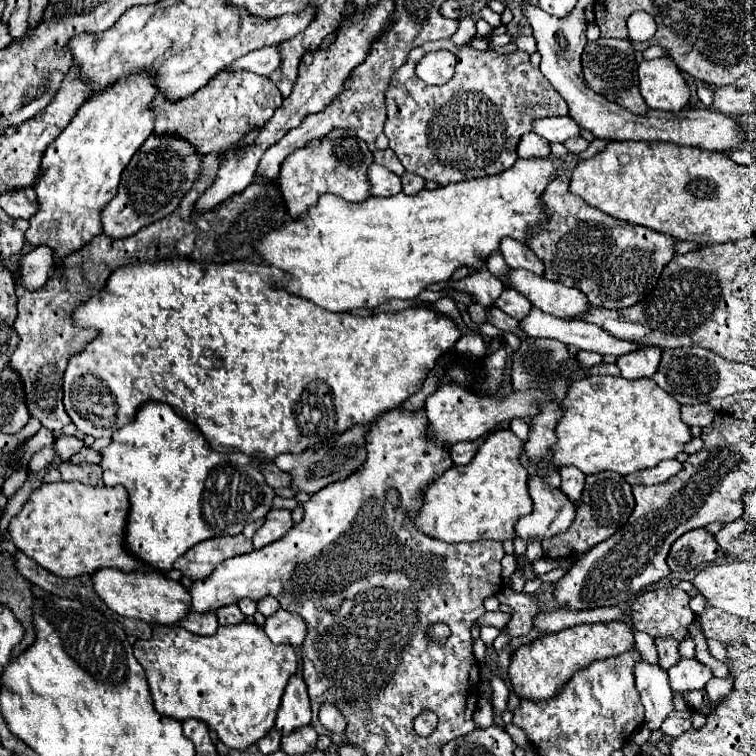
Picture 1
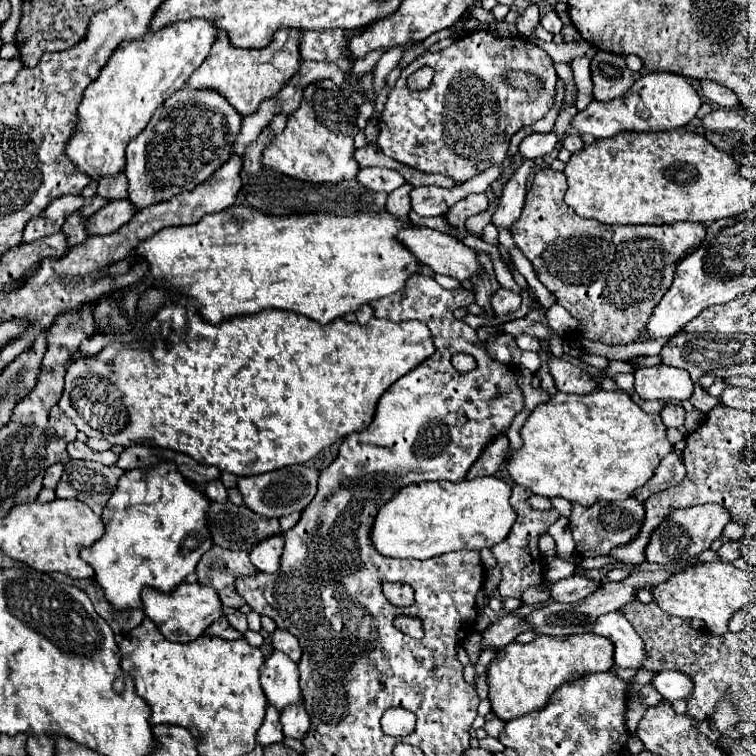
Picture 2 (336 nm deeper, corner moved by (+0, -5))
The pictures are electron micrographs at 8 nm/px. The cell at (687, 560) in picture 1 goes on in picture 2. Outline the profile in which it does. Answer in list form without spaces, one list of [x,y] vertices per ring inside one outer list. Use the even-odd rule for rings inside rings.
[[[713,503],[711,505],[697,505],[697,507],[689,507],[689,509],[677,509],[651,535],[651,541],[645,551],[647,561],[661,563],[661,565],[689,561],[689,559],[701,555],[703,551],[707,551],[711,547],[711,543],[721,537],[721,531],[729,521],[731,521],[731,517],[725,511],[725,507],[719,507]]]

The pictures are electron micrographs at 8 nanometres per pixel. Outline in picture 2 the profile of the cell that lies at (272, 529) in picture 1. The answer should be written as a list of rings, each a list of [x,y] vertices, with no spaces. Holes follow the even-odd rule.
[[[271,535],[271,539],[265,539],[263,543],[255,545],[249,551],[249,559],[259,571],[273,573],[279,569],[281,553],[283,553],[283,535]]]

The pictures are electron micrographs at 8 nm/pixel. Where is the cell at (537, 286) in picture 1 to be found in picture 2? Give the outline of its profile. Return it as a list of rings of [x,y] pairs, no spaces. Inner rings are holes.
[[[411,227],[411,229],[403,229],[399,231],[397,239],[427,267],[431,267],[435,273],[439,275],[447,275],[453,277],[457,281],[471,281],[475,275],[479,275],[483,271],[483,267],[479,267],[479,259],[477,255],[465,247],[461,241],[457,241],[453,235],[429,229],[429,227]]]

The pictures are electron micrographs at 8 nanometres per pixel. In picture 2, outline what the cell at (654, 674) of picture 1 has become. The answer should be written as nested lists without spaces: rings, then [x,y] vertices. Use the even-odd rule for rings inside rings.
[[[619,611],[601,615],[593,631],[613,641],[617,667],[621,669],[641,669],[643,667],[643,659],[647,659],[645,643],[635,633],[633,625]]]

